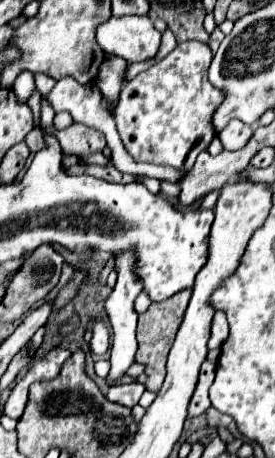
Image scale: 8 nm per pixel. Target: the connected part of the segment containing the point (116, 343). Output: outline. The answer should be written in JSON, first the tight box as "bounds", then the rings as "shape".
{"bounds":[103,252,139,380],"shape":[[[123,252],[121,256],[115,258],[117,260],[117,270],[119,270],[119,278],[115,288],[111,290],[111,294],[103,300],[105,312],[109,316],[109,322],[113,326],[113,344],[111,344],[111,372],[107,376],[107,380],[117,380],[121,378],[127,368],[135,362],[135,352],[137,352],[137,340],[135,340],[135,328],[137,328],[137,314],[133,310],[133,302],[139,294],[139,280],[135,280],[131,268],[133,268],[133,254],[131,252]]]}

